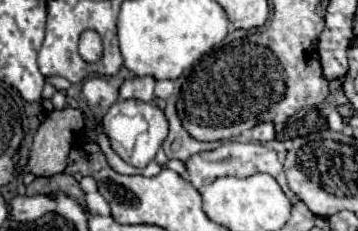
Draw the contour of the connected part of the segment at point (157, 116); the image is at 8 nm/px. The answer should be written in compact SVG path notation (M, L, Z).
M137 100L137 112L145 118L147 128L143 132L139 132L139 136L135 138L131 150L127 150L123 144L113 140L113 150L131 166L135 168L145 168L157 154L157 150L161 148L163 140L167 138L167 118L163 114L163 110L155 104L147 104Z

